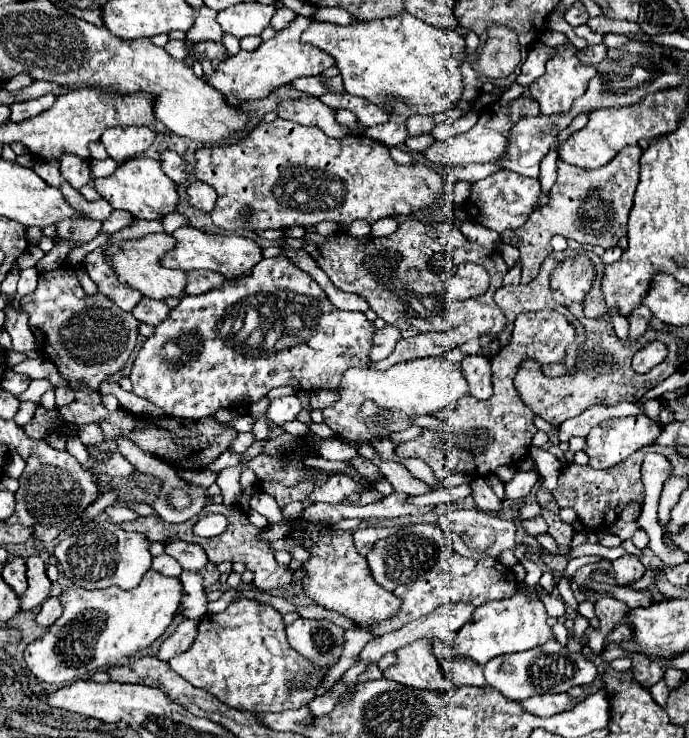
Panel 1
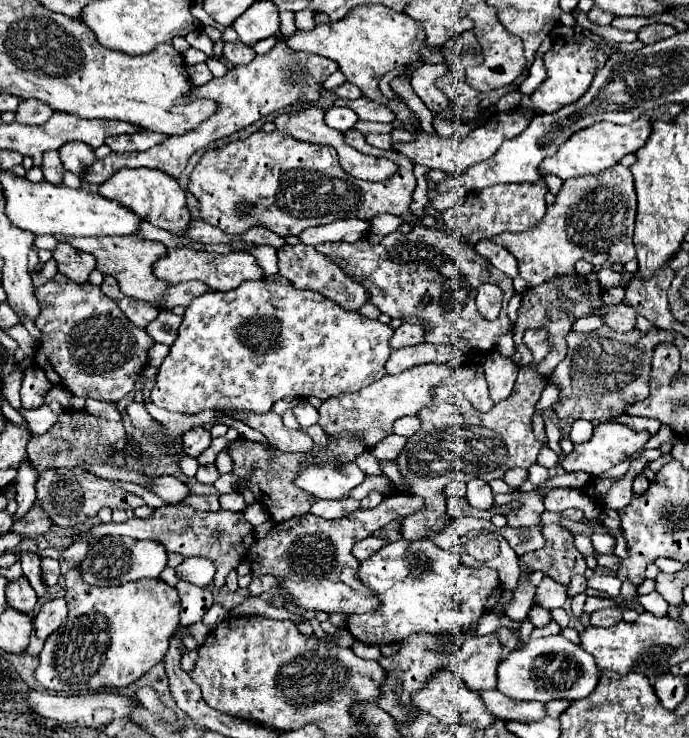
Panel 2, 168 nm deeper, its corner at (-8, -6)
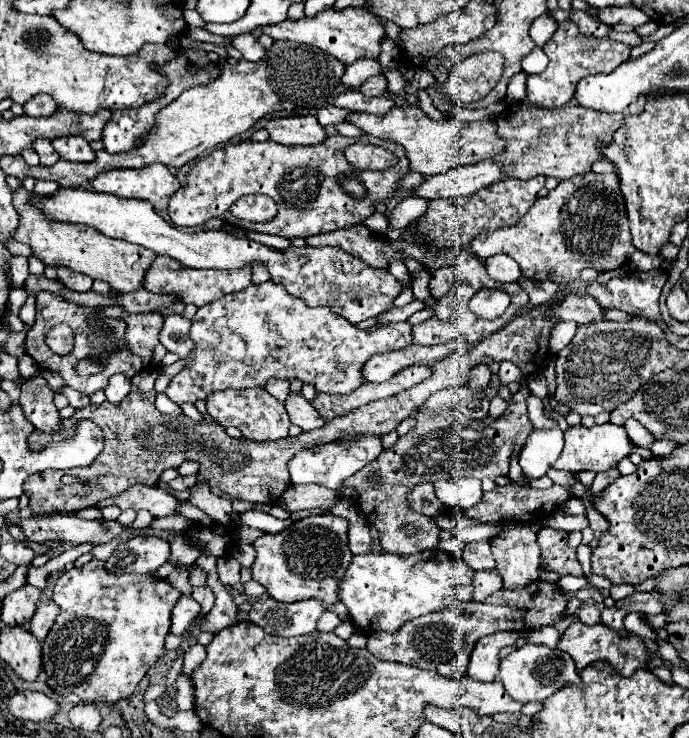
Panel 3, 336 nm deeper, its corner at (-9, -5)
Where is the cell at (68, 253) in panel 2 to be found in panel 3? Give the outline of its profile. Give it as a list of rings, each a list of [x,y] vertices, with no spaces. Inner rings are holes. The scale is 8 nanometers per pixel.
[[[57,267],[57,279],[71,291],[89,291],[93,279],[89,279],[89,275],[81,275],[75,271],[69,271],[69,267]]]

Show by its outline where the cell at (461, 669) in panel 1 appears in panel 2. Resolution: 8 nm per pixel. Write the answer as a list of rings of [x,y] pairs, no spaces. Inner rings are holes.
[[[498,634],[474,636],[464,642],[464,646],[452,656],[450,670],[462,676],[468,688],[494,690],[496,688],[496,666],[504,656],[502,644],[498,642]]]

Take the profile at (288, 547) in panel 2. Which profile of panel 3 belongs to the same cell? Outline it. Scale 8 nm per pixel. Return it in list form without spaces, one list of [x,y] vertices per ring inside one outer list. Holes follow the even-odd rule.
[[[325,513],[295,521],[281,533],[265,533],[253,541],[253,549],[257,551],[257,559],[251,567],[253,579],[277,601],[293,603],[299,599],[321,599],[325,607],[331,607],[339,601],[337,587],[343,577],[343,567],[347,567],[353,559],[347,545],[347,531],[347,519]]]

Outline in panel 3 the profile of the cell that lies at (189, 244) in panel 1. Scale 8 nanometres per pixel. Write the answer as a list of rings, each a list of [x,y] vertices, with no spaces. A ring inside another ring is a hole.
[[[159,255],[151,267],[147,269],[145,275],[145,289],[153,293],[173,293],[177,295],[183,303],[193,303],[197,307],[211,303],[227,293],[243,291],[245,287],[251,285],[251,267],[239,267],[239,269],[191,269],[191,267],[181,267],[177,259],[169,259],[169,255]]]

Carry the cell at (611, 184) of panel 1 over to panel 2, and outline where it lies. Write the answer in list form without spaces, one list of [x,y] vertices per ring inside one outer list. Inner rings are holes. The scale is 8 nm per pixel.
[[[612,166],[594,176],[580,176],[580,178],[564,180],[560,192],[556,194],[556,202],[546,208],[544,218],[534,228],[528,228],[528,232],[524,230],[524,232],[516,232],[516,234],[502,232],[502,234],[492,236],[492,240],[496,244],[502,244],[516,256],[520,276],[530,286],[540,286],[546,280],[572,274],[574,264],[578,260],[592,262],[594,266],[600,266],[604,260],[608,264],[632,260],[636,256],[634,244],[632,244],[634,218],[636,218],[636,192],[634,192],[634,184],[632,184],[632,172],[624,166]]]

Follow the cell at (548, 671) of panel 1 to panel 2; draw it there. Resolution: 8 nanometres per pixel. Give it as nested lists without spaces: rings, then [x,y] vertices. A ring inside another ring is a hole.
[[[546,636],[538,640],[528,640],[520,650],[510,652],[498,664],[498,690],[514,700],[538,700],[550,702],[566,698],[570,702],[588,696],[598,680],[600,670],[596,668],[592,656],[584,652],[578,644],[572,644],[564,636]]]

